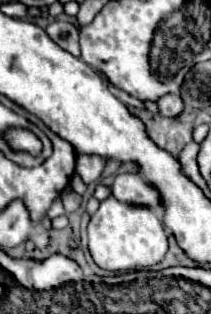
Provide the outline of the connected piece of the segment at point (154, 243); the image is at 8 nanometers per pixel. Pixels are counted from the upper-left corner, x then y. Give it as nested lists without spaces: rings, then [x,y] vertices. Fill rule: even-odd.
[[[109,196],[107,200],[101,202],[99,210],[91,216],[87,232],[89,232],[89,252],[95,264],[111,272],[149,268],[161,262],[167,252],[167,234],[163,230],[157,212],[147,206],[119,202],[115,196]]]

